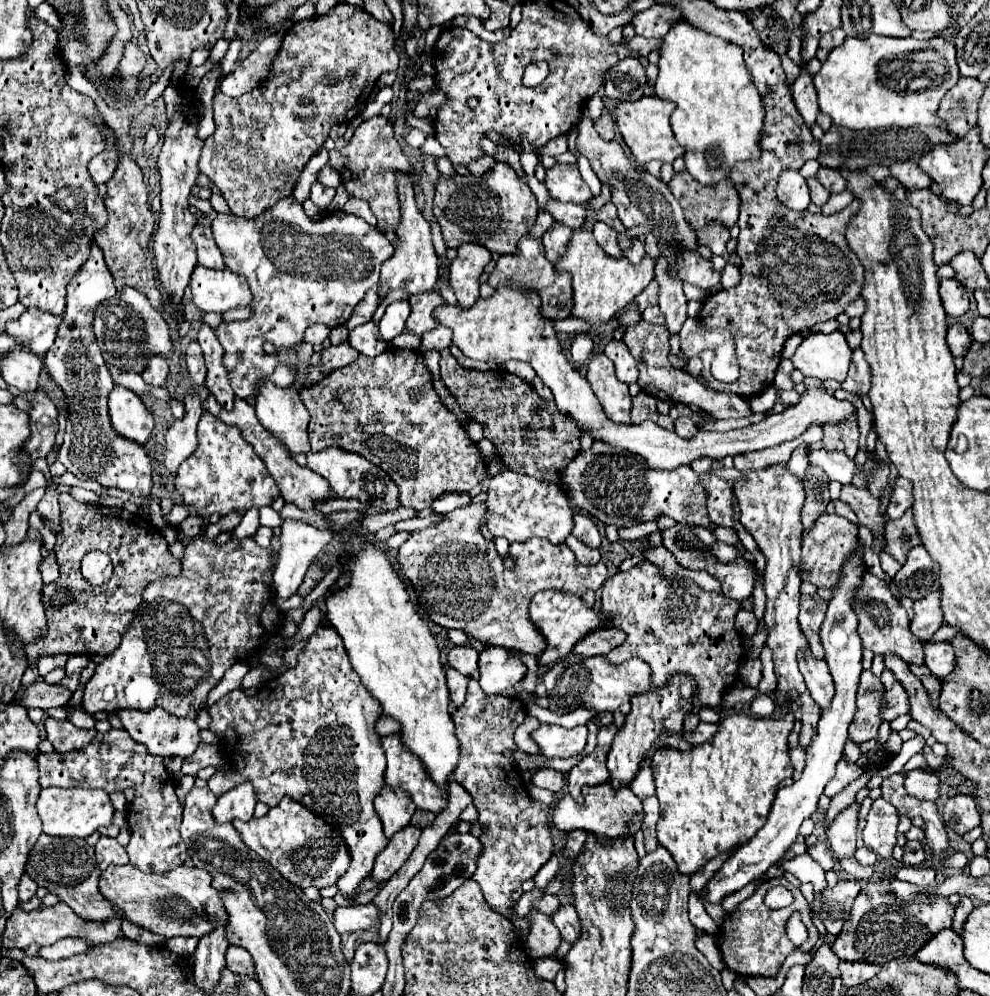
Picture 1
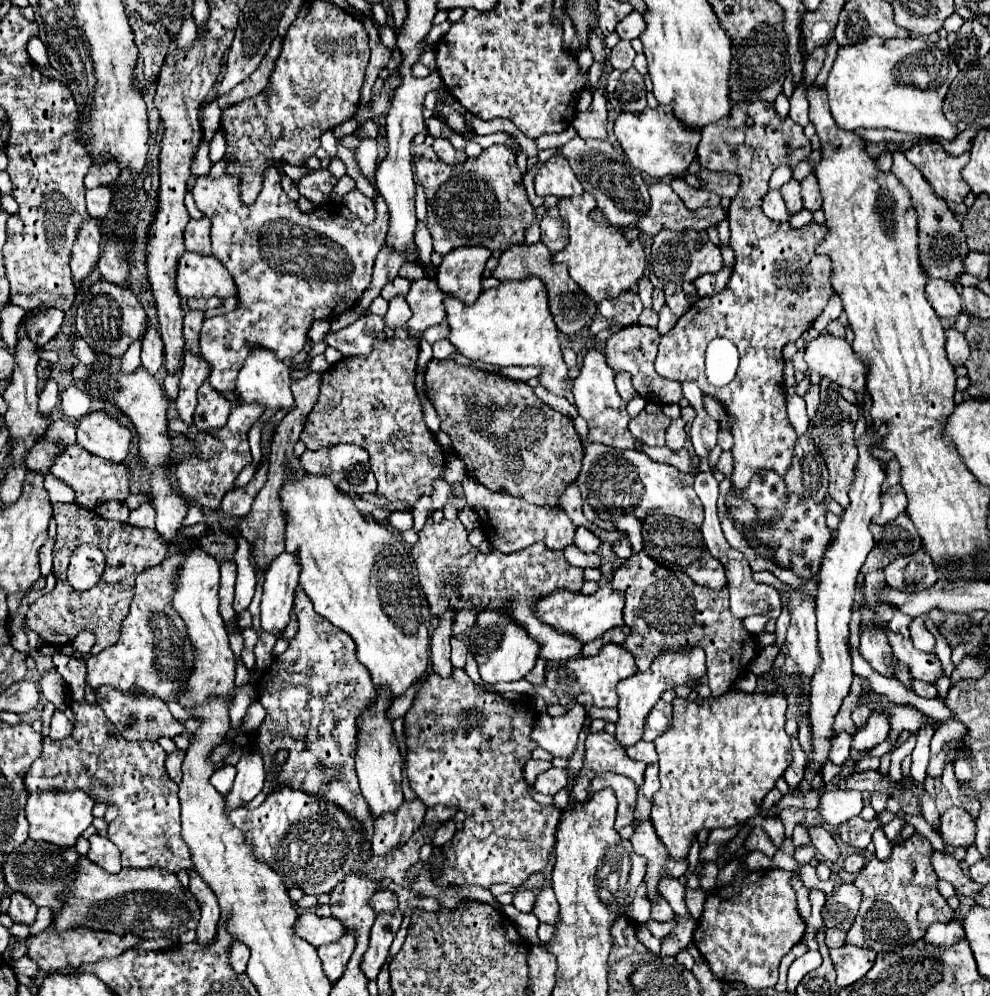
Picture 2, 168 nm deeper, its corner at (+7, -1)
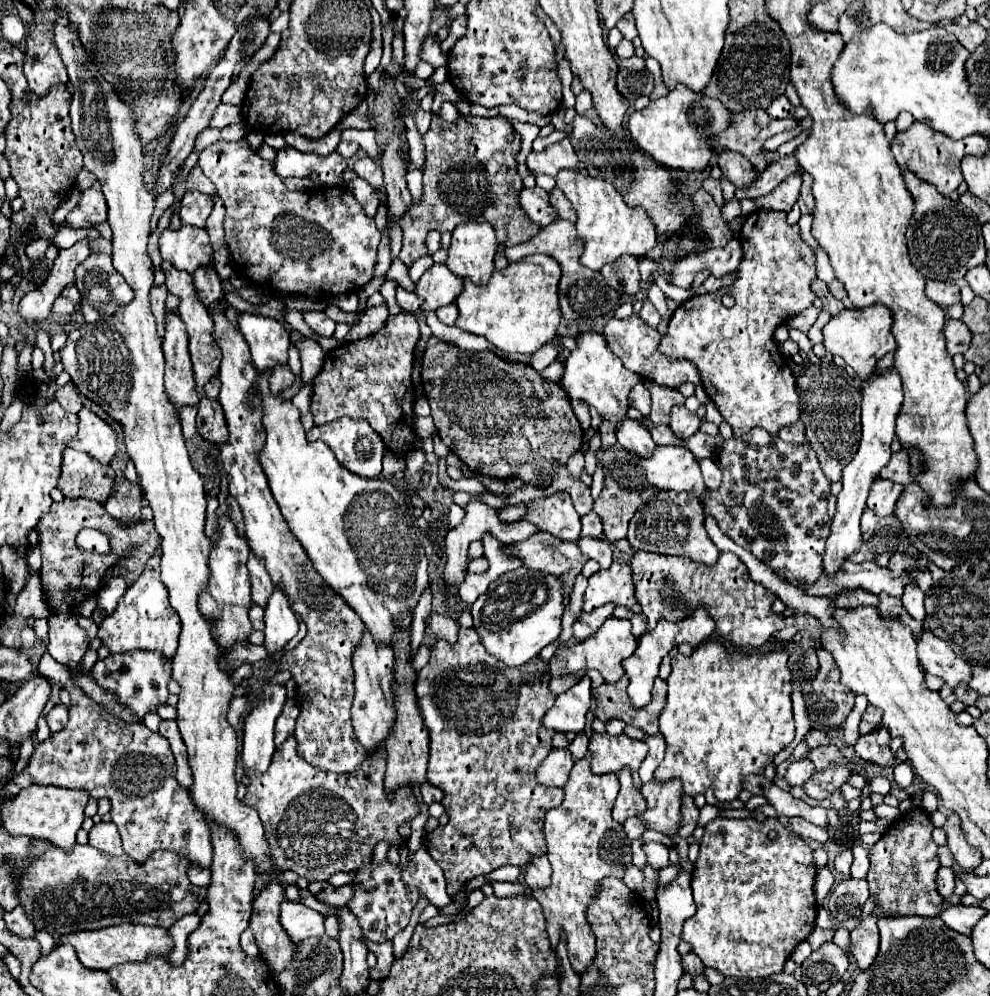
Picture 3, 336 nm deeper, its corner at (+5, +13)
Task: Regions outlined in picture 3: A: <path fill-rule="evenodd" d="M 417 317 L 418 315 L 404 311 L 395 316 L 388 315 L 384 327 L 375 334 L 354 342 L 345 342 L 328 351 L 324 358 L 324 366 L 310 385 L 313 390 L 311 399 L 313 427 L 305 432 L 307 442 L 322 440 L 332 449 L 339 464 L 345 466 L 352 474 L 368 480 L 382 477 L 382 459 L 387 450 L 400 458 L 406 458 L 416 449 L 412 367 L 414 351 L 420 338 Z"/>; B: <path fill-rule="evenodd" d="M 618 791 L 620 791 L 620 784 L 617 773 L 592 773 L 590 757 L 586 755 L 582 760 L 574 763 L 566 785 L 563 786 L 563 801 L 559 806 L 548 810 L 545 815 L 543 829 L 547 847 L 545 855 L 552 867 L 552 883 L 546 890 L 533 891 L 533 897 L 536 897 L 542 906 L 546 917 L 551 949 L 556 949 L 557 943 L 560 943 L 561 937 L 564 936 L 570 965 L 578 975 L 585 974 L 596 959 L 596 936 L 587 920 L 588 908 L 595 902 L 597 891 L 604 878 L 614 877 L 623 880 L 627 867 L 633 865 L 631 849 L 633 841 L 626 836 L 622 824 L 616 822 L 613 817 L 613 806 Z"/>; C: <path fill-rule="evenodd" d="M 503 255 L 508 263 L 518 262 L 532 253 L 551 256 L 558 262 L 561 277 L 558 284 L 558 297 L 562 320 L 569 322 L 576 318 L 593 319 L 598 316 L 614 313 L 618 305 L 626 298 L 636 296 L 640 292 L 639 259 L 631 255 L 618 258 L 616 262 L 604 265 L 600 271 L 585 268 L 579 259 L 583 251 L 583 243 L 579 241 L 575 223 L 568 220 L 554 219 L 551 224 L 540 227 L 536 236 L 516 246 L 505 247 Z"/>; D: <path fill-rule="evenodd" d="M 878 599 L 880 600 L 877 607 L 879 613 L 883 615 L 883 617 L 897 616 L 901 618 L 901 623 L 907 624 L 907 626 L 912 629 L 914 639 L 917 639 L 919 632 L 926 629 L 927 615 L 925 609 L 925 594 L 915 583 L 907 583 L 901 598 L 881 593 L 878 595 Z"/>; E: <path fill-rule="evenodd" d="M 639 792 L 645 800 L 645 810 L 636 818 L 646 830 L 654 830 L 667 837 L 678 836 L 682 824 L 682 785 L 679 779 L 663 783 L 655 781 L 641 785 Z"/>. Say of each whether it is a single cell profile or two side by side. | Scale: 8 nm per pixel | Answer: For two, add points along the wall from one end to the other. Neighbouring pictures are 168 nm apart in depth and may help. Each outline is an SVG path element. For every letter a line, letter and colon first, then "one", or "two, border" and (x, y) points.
A: two, border (313, 425), (322, 425), (343, 415), (352, 418), (362, 418), (379, 435), (387, 449)
B: one
C: two, border (600, 271), (603, 279), (622, 298)
D: two, border (901, 598), (901, 604), (906, 612), (916, 622), (925, 624)
E: one

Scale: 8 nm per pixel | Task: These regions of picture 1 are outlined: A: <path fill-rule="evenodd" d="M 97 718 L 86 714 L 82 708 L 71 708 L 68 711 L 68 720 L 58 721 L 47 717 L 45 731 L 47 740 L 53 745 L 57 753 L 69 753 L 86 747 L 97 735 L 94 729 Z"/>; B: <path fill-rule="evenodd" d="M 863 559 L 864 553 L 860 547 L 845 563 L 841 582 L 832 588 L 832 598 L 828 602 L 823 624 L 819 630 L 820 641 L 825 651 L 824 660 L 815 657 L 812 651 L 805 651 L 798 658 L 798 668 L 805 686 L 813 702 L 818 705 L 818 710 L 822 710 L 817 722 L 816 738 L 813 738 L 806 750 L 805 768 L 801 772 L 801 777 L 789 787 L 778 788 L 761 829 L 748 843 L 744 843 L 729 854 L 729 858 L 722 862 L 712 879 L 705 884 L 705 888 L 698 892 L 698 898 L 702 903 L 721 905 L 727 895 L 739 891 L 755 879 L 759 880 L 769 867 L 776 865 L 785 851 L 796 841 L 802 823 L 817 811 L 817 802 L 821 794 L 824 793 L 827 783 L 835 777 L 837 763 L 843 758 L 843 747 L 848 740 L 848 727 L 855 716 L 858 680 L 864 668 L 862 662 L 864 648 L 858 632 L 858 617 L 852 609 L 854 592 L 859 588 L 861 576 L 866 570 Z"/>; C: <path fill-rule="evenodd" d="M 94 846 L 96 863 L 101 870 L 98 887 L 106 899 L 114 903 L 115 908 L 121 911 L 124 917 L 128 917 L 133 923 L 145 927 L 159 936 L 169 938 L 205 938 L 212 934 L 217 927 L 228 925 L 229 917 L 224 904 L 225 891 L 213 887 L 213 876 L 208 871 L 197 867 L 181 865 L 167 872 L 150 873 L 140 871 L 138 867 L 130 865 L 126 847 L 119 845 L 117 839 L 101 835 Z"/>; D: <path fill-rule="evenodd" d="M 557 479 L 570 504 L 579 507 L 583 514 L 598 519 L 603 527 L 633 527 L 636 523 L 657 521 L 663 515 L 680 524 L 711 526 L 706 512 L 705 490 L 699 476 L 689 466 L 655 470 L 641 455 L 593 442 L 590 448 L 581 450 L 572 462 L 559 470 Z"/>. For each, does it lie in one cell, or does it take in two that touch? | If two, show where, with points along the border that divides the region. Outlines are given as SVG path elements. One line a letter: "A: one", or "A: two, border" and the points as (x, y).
A: two, border (67, 720), (70, 720), (78, 727), (93, 728)
B: two, border (824, 659), (833, 681), (834, 690), (829, 705), (822, 711)
C: two, border (129, 864), (112, 863), (101, 872)
D: one

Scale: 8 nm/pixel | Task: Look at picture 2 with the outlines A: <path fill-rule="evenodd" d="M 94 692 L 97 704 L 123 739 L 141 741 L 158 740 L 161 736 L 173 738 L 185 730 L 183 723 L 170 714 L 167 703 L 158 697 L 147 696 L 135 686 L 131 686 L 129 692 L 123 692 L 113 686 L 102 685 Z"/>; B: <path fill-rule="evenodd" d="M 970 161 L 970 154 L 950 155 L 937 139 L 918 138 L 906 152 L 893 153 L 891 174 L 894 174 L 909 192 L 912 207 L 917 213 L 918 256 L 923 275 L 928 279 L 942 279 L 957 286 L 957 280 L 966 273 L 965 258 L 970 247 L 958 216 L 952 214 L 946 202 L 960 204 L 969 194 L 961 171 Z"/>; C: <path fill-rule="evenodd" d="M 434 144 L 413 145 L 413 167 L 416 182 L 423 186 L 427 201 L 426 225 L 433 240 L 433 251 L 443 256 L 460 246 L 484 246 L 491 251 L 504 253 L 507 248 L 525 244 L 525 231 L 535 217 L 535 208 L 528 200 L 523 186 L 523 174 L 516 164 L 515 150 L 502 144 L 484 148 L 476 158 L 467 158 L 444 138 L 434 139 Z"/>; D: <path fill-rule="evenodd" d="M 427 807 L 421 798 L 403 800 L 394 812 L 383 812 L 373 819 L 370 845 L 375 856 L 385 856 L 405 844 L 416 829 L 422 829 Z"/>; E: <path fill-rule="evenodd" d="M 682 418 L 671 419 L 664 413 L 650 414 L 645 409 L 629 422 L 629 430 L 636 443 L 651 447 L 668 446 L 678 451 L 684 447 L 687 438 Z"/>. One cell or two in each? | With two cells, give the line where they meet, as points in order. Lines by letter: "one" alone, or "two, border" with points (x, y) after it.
A: one
B: two, border (903, 153), (930, 186), (933, 193), (946, 201)
C: two, border (430, 145), (435, 153), (449, 164), (456, 164), (467, 158)
D: one
E: two, border (672, 419), (664, 433), (665, 445)

